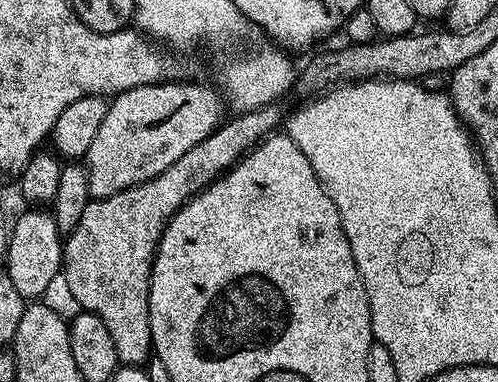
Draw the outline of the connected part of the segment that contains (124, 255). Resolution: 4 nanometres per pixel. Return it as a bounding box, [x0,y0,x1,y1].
[63,103,283,366]

